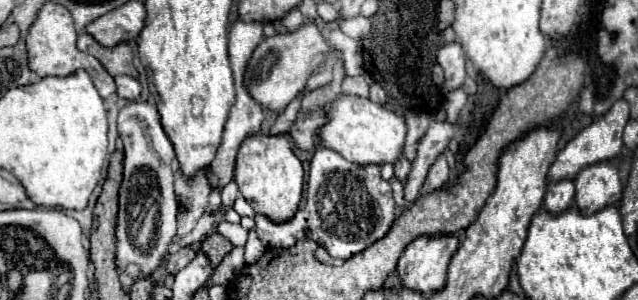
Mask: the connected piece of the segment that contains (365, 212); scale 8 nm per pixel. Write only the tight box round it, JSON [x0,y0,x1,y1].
[256,147,394,259]

